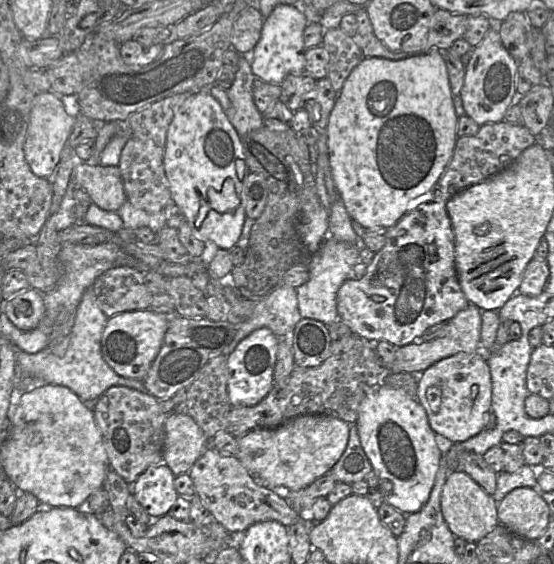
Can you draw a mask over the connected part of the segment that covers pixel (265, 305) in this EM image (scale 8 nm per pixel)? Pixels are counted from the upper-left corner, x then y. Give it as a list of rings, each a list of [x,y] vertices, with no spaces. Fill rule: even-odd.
[[[281,283],[259,300],[251,316],[237,326],[233,341],[222,354],[228,357],[244,338],[263,327],[269,328],[277,337],[294,332],[301,318],[296,288]]]

